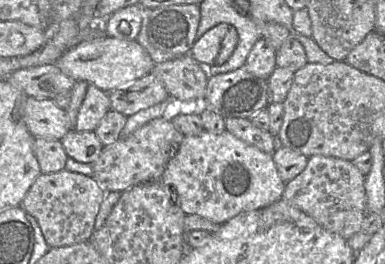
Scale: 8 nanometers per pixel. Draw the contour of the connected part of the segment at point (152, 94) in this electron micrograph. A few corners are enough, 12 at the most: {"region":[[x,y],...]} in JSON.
{"region":[[152,73],[108,94],[126,117],[169,97]]}

